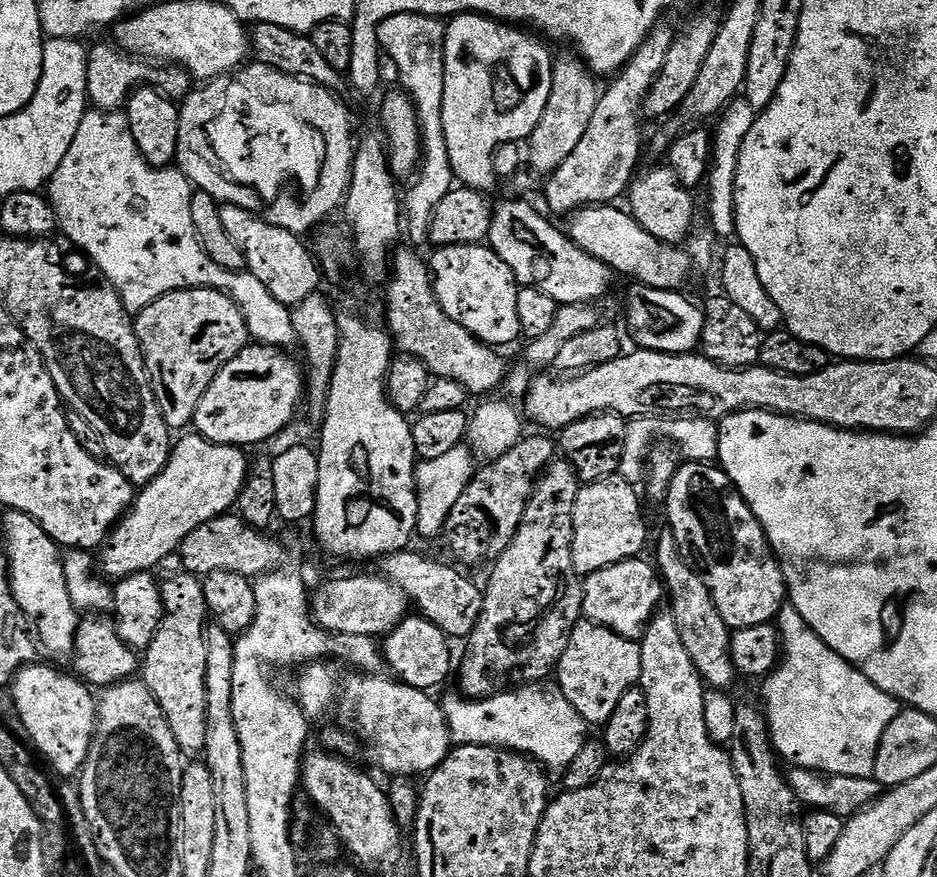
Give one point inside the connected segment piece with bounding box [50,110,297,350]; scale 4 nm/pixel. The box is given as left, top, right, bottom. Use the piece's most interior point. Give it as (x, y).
(133, 221)

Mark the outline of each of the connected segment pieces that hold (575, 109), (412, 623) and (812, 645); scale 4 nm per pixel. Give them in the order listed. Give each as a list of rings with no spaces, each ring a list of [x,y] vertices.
[[[564,56],[561,60],[559,57],[553,63],[550,102],[546,102],[546,110],[542,110],[538,126],[526,141],[526,160],[531,171],[536,174],[556,172],[562,162],[574,154],[578,142],[582,142],[582,137],[590,126],[590,118],[594,118],[594,110],[600,100],[601,89],[596,88],[597,77],[588,71],[588,65],[583,60],[569,56]]]
[[[412,614],[401,620],[399,626],[382,640],[382,651],[387,671],[399,683],[426,693],[431,693],[436,690],[432,688],[446,683],[451,672],[453,675],[454,660],[452,664],[451,646],[453,647],[450,637],[442,630],[438,630],[438,626],[434,626],[434,622],[425,620],[419,614]]]
[[[791,606],[781,608],[778,617],[778,631],[782,641],[782,659],[776,666],[776,671],[763,681],[764,684],[764,704],[766,715],[768,718],[768,730],[772,734],[772,746],[776,749],[776,755],[781,761],[789,760],[792,768],[805,768],[810,772],[820,772],[825,776],[853,776],[854,778],[868,778],[876,771],[876,755],[878,754],[878,746],[882,742],[882,734],[886,730],[886,726],[890,726],[890,722],[894,722],[894,718],[902,710],[901,701],[894,696],[887,696],[878,686],[874,686],[874,682],[870,682],[862,675],[852,664],[847,664],[843,658],[834,650],[830,650],[826,646],[826,642],[822,642],[822,638],[818,638],[818,634],[810,627],[802,618],[802,614],[798,614],[798,610]]]

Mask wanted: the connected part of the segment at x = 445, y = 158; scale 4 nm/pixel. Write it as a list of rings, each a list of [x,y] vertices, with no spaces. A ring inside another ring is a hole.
[[[398,14],[380,24],[378,44],[384,47],[383,55],[394,62],[400,71],[403,91],[412,97],[416,107],[416,118],[420,126],[422,145],[422,171],[420,181],[412,188],[402,212],[406,217],[406,236],[416,244],[429,243],[428,231],[432,225],[434,210],[438,202],[454,187],[454,177],[450,166],[450,154],[446,150],[446,138],[442,126],[442,98],[444,97],[444,38],[446,24],[434,16]]]

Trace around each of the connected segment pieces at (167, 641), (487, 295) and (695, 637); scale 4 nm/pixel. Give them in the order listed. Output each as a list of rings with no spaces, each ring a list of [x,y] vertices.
[[[179,575],[173,580],[163,581],[164,621],[154,642],[149,646],[148,651],[143,653],[142,679],[144,685],[154,694],[158,706],[162,706],[166,714],[166,722],[170,722],[170,730],[174,730],[174,738],[178,742],[181,753],[196,758],[203,753],[206,746],[206,629],[210,617],[203,583],[197,577]]]
[[[467,244],[461,248],[436,248],[433,253],[432,260],[430,256],[432,288],[436,292],[436,301],[440,303],[442,310],[446,315],[448,315],[455,324],[466,329],[466,331],[476,340],[480,340],[481,343],[489,345],[493,349],[500,350],[503,349],[503,344],[512,344],[515,340],[519,341],[521,339],[520,323],[518,322],[518,294],[520,293],[520,288],[516,283],[514,274],[510,270],[510,266],[506,266],[506,262],[502,262],[502,258],[498,258],[498,254],[492,249],[492,247],[485,246],[484,244]]]
[[[667,526],[661,528],[660,537],[656,540],[654,564],[664,582],[667,603],[672,603],[670,615],[674,618],[674,626],[678,626],[682,646],[686,646],[690,662],[694,662],[701,680],[709,689],[731,689],[731,684],[738,680],[738,673],[728,654],[730,630],[726,622],[722,622],[722,614],[718,614],[718,608],[714,606],[710,592],[706,590],[706,582],[702,582],[702,578],[698,578],[698,574],[694,574],[694,570],[686,566],[671,528]]]

